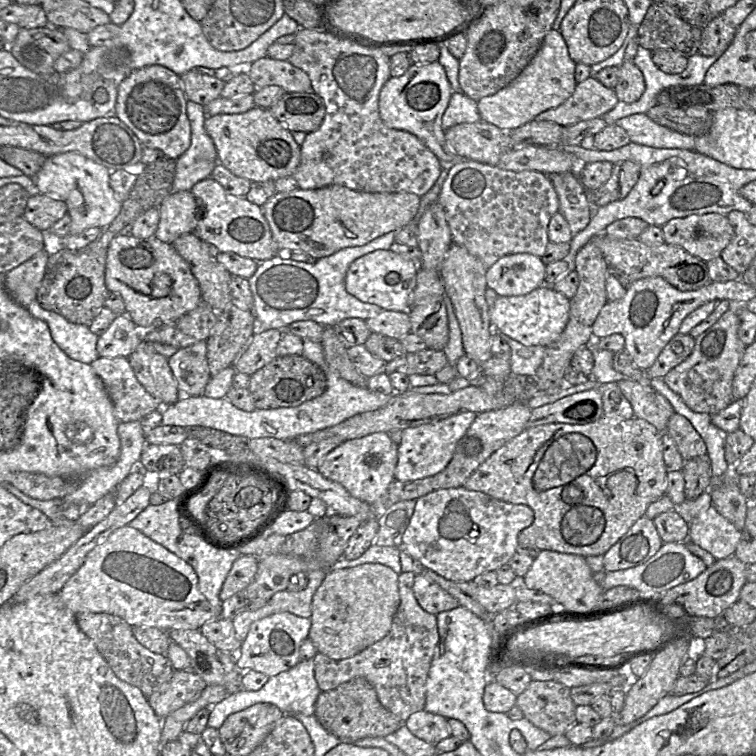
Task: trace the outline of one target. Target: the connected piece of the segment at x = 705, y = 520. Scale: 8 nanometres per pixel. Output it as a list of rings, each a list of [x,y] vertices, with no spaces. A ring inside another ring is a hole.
[[[713,505],[689,523],[688,541],[708,551],[716,560],[733,556],[740,538],[741,531]]]

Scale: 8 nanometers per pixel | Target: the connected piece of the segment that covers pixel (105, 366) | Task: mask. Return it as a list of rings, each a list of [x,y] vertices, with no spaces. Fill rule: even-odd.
[[[126,357],[98,358],[91,367],[102,380],[119,423],[141,421],[162,405],[137,380]]]

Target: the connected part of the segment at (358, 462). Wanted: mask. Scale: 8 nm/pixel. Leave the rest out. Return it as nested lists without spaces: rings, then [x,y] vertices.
[[[383,432],[347,440],[330,451],[316,469],[325,478],[340,484],[352,497],[373,505],[381,500],[395,481],[397,446]]]

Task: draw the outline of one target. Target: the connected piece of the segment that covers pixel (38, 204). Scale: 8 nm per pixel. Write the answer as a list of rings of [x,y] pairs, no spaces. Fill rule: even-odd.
[[[38,194],[29,198],[23,217],[39,231],[46,233],[66,214],[68,209],[64,201]]]

